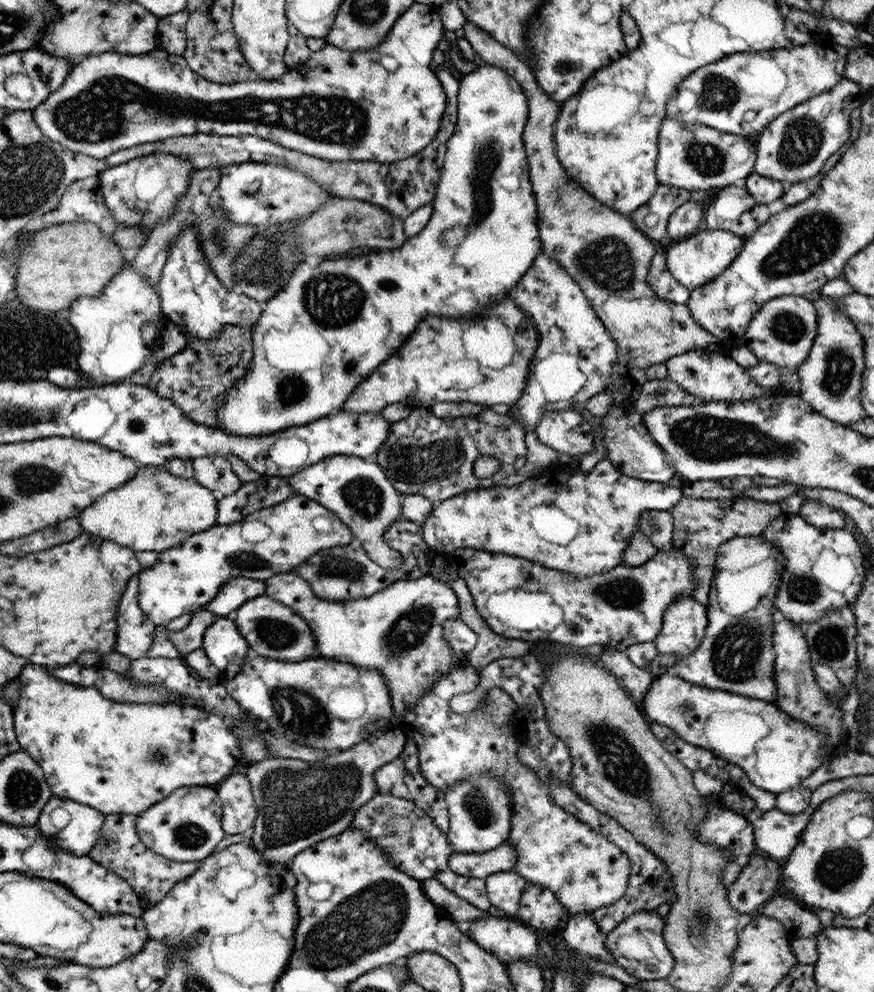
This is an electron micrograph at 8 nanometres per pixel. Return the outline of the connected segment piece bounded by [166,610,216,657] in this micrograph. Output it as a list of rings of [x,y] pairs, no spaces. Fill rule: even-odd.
[[[206,610],[195,611],[184,629],[178,630],[179,632],[169,632],[170,630],[166,630],[167,639],[173,643],[173,646],[182,657],[201,646],[205,628],[215,619],[216,616]]]

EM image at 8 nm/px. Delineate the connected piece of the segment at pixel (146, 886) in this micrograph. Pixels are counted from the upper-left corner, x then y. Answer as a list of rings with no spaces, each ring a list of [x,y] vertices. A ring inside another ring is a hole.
[[[133,814],[104,815],[94,851],[88,855],[88,858],[127,883],[137,895],[142,911],[145,911],[160,902],[177,882],[191,876],[197,870],[199,863],[173,862],[154,854],[143,845],[143,842],[139,841],[134,829],[135,819],[136,815]],[[101,839],[105,841],[105,844]]]

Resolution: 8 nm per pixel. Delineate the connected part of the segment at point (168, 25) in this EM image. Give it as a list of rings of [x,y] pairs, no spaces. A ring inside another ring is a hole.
[[[187,8],[157,22],[158,48],[167,54],[181,55],[186,47]]]

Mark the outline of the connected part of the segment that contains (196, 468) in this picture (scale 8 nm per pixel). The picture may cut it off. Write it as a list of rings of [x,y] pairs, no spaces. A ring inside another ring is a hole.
[[[211,454],[191,460],[193,476],[197,484],[204,486],[213,493],[215,501],[222,500],[239,490],[243,484],[238,476],[233,474],[230,462],[221,456]]]

